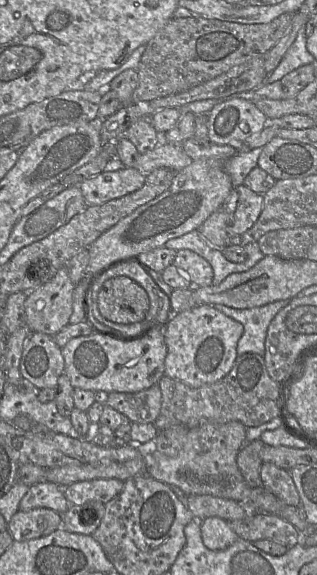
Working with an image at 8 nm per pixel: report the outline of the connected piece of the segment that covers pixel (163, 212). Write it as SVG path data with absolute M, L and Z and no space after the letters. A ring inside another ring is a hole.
M199 159L176 172L170 187L161 195L138 207L116 225L102 233L88 248L89 263L83 278L73 292L73 311L69 324L83 321L83 297L93 280L106 268L120 261L136 258L139 254L163 247L173 238L198 228L218 208L222 207L233 185L223 164L228 159Z

